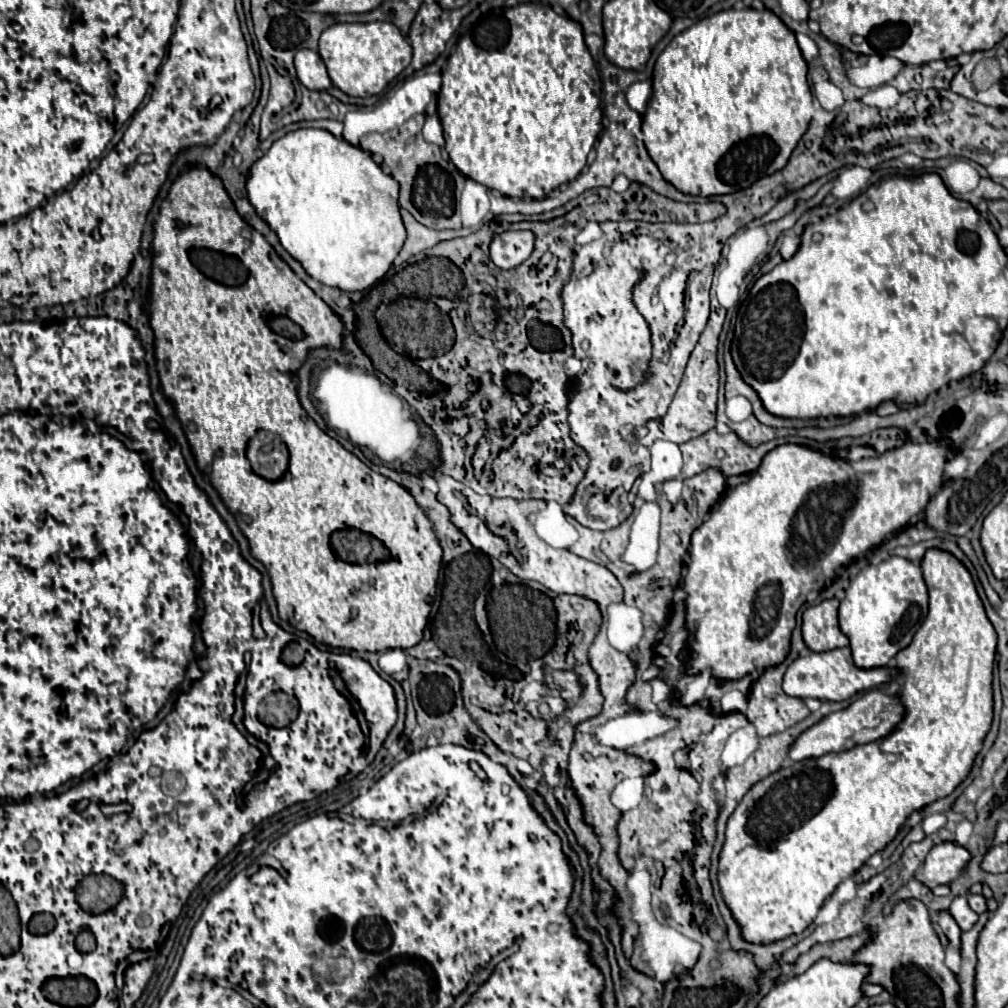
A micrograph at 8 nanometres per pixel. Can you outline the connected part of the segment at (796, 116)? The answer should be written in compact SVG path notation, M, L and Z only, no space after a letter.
M722 10L678 36L658 56L652 76L652 98L642 132L650 158L662 176L680 192L718 196L744 190L758 178L782 170L812 120L808 64L792 30L770 10Z

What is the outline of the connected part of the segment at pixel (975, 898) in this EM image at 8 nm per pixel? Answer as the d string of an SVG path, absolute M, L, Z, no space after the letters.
M968 894L966 898L968 898L968 904L970 904L970 908L972 908L976 914L982 914L982 912L986 912L986 898L984 898L982 894Z

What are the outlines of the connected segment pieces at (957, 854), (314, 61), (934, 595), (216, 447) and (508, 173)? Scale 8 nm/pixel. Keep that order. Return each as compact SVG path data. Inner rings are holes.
M942 842L928 852L922 864L922 872L916 872L916 880L928 888L934 888L938 884L950 884L962 874L968 860L970 852L966 848L952 842Z
M300 50L294 56L294 66L298 72L298 80L308 88L308 90L328 90L332 86L330 76L326 72L326 66L318 52L312 50Z
M928 550L922 558L922 574L924 574L924 582L928 586L928 596L930 596L930 612L924 620L924 624L918 628L912 644L908 648L904 648L902 652L898 652L896 656L896 668L898 674L902 678L900 690L898 690L898 700L904 706L904 718L902 722L884 738L868 742L868 744L858 744L850 750L844 752L828 752L820 758L808 758L796 764L790 764L788 768L782 768L778 772L772 772L768 778L760 780L758 784L754 784L750 788L750 792L746 792L746 796L742 798L742 802L738 804L738 808L732 812L728 824L726 824L726 840L722 846L722 852L718 856L718 886L722 892L722 898L726 902L726 906L732 912L732 918L736 920L736 924L740 926L740 936L742 940L750 942L750 944L772 944L778 942L782 938L788 938L792 934L800 934L804 932L816 918L820 906L826 902L826 898L836 890L836 886L846 880L852 878L862 864L878 850L886 848L898 834L898 828L904 824L904 820L914 812L924 808L926 804L944 798L948 794L954 792L954 788L970 774L972 764L976 754L982 748L984 736L990 730L992 724L992 666L994 666L994 652L996 652L996 630L990 624L984 606L978 598L978 592L974 588L972 576L968 574L968 570L950 554L944 550Z
M200 192L200 196L196 198L196 212L160 212L160 216L156 220L156 230L154 230L154 240L152 240L152 250L154 250L152 286L150 286L150 296L148 296L148 302L144 306L144 312L148 314L148 324L150 324L152 332L154 332L154 356L156 356L156 370L158 370L160 390L174 404L174 412L176 412L178 420L182 422L184 434L186 434L186 438L188 438L188 442L192 446L198 468L202 472L210 474L212 486L220 494L226 510L236 518L242 534L248 538L252 556L266 566L270 582L272 582L272 592L274 592L274 598L276 598L276 604L278 604L278 616L282 620L292 622L294 628L310 634L316 642L332 646L332 648L344 648L344 650L354 650L354 652L382 652L382 650L390 650L390 648L406 650L410 646L416 646L422 640L422 632L426 628L430 608L432 608L432 598L436 594L436 580L438 580L440 562L442 562L442 548L440 548L440 544L438 544L438 540L436 540L436 536L432 532L430 520L418 508L416 500L410 496L410 492L406 488L402 488L400 484L396 484L394 480L390 480L390 478L386 478L386 476L382 476L378 472L372 472L362 460L358 460L352 452L348 452L344 446L340 446L326 432L322 432L312 418L306 420L306 412L298 402L296 380L292 382L290 372L296 370L304 362L306 352L310 348L318 348L318 346L340 348L340 344L342 344L342 322L332 312L332 308L322 298L318 298L290 270L290 266L274 252L274 248L266 242L266 238L260 232L256 232L250 226L246 226L244 232L234 232L240 226L240 220L242 218L236 212L234 202L230 200L228 192ZM202 250L204 250L204 260L198 260ZM270 314L288 316L292 322L296 322L302 328L304 338L302 340L290 340L290 338L282 338L276 332L272 332L268 328L268 324L266 324L266 318ZM258 430L276 432L282 438L282 442L288 446L290 464L288 464L288 470L284 472L284 476L278 478L276 482L268 481L254 474L254 470L250 468L250 462L246 458L246 444L248 444L250 436L254 436ZM354 608L358 610L358 614L352 618Z
M516 4L512 8L502 8L498 12L492 12L478 22L490 22L484 24L482 28L476 28L462 36L458 42L456 52L450 56L444 72L442 72L442 90L438 96L438 116L444 128L444 150L448 152L448 158L452 164L466 176L472 178L488 188L498 190L504 196L516 196L516 198L542 198L550 190L558 188L560 184L572 182L578 176L578 170L586 166L588 152L592 150L602 126L602 106L600 106L600 96L602 96L602 82L600 74L596 68L596 62L592 60L586 44L584 44L584 32L578 22L574 22L568 16L558 16L550 6L538 6L538 4Z

